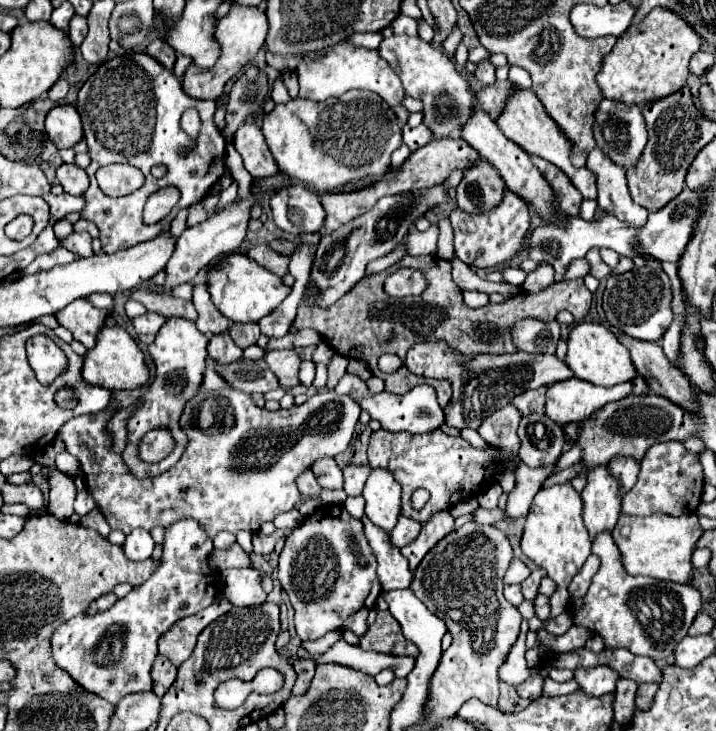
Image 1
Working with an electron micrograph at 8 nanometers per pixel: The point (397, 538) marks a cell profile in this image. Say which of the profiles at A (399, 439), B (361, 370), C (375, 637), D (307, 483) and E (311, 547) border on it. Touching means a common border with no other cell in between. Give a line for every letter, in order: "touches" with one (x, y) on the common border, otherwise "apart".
A: touches (412, 519)
B: apart
C: apart
D: apart
E: apart

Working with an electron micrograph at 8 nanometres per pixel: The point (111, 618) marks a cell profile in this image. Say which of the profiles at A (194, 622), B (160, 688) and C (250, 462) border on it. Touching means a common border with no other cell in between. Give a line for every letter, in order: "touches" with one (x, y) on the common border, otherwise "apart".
A: touches (180, 619)
B: touches (151, 672)
C: touches (196, 521)

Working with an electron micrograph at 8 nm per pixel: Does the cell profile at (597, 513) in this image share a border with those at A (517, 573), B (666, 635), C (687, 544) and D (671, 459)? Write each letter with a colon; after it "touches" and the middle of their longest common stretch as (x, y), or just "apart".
A: apart
B: touches (600, 532)
C: touches (617, 521)
D: touches (621, 503)

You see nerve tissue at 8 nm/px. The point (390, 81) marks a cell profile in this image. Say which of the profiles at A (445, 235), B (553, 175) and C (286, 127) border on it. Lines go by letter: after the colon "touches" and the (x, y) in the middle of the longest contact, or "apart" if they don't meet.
A: apart
B: apart
C: touches (345, 93)

